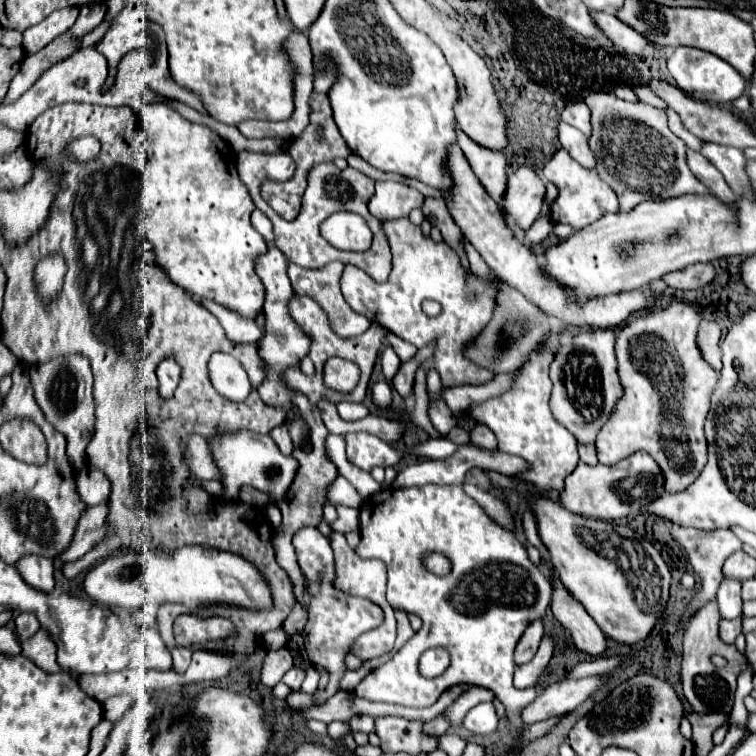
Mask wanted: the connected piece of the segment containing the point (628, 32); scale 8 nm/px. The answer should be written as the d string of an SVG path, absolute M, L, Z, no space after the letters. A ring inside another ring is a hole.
M601 11L601 13L593 13L593 17L597 19L597 25L603 29L607 39L613 45L617 45L617 47L621 47L621 49L625 49L629 53L639 53L645 47L653 45L651 41L647 41L641 35L637 35L637 31L633 27L629 27L627 23L623 23L621 19L617 19L611 13L603 13Z

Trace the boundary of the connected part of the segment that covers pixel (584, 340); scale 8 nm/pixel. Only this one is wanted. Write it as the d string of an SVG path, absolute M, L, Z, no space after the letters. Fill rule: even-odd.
M589 329L577 333L571 339L571 345L567 349L563 347L561 351L557 351L555 361L551 363L551 413L565 429L575 435L579 443L595 443L597 433L615 409L615 403L623 397L613 345L613 329Z

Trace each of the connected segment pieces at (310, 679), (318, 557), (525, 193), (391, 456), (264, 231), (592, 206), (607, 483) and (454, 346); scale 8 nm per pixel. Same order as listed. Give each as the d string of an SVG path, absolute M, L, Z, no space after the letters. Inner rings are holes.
M310 666L306 670L305 679L300 690L307 694L314 694L318 687L319 678L319 672L313 666Z
M303 527L295 533L293 545L297 549L299 567L309 579L309 621L305 625L305 651L311 659L311 663L321 663L329 671L329 687L325 691L317 691L317 703L323 703L331 695L337 693L339 677L345 673L343 657L347 653L347 647L359 637L361 633L377 627L383 621L383 611L361 597L351 597L341 591L333 591L331 579L335 577L335 565L333 565L333 549L331 543L327 543L327 537L319 533L317 527Z
M531 165L519 167L509 177L505 195L505 209L511 217L511 223L515 223L523 231L531 227L531 223L539 217L543 197L545 197L545 183L537 175L537 171Z
M345 433L345 445L347 459L365 471L371 471L375 465L395 467L403 457L395 447L367 433Z
M255 209L251 221L253 221L253 227L265 237L265 241L267 241L267 243L273 243L273 225L271 225L271 221L267 219L267 215L265 215L263 211Z
M559 149L543 167L547 181L553 181L559 187L559 199L551 205L551 217L555 223L569 223L573 229L583 229L605 213L617 213L619 203L617 195L607 183L603 183L595 169L581 167L565 149Z
M635 451L627 459L621 459L615 465L585 465L579 463L575 471L565 479L565 489L559 495L559 503L579 515L615 521L641 511L641 507L649 505L655 497L665 493L663 473L659 465L645 451Z
M397 219L383 223L383 229L393 247L393 271L387 283L377 283L363 269L345 265L345 279L341 279L341 291L347 305L395 333L397 337L409 341L415 347L425 347L437 341L437 349L431 361L425 361L425 369L437 369L443 385L481 385L493 379L493 373L477 367L469 361L463 351L467 343L477 339L485 325L489 323L497 299L497 287L489 279L481 279L471 271L465 271L459 255L445 243L433 243L423 237L421 227L415 227L409 219ZM425 299L435 299L441 303L441 313L429 317L423 313L421 303Z

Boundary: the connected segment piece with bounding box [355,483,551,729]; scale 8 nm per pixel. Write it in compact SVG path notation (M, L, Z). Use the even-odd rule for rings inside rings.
M427 483L423 487L405 487L405 489L381 489L361 503L359 509L359 529L361 543L355 547L355 553L361 559L381 559L387 565L387 601L395 609L415 613L423 619L423 629L413 635L413 639L403 645L391 661L371 671L357 687L355 695L369 701L383 701L403 707L431 707L439 695L453 685L481 685L491 689L497 699L505 703L507 719L513 727L523 729L521 719L523 707L527 707L535 697L537 689L515 689L513 687L513 651L521 633L535 619L541 619L551 603L551 585L537 565L525 555L525 547L511 535L493 523L483 509L459 487L459 485L435 485ZM425 553L441 553L451 561L451 573L435 575L423 565ZM429 647L445 647L451 653L451 665L443 677L425 679L417 665L419 655Z

